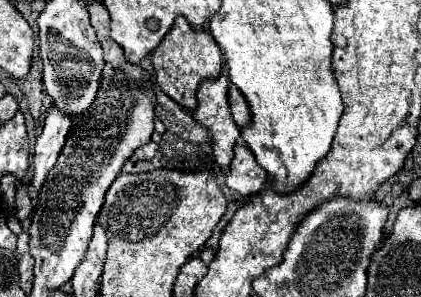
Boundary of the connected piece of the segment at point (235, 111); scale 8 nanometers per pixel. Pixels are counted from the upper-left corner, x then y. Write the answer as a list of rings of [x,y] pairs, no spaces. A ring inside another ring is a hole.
[[[230,83],[228,97],[230,97],[230,109],[232,109],[232,117],[234,117],[236,125],[238,125],[238,127],[246,127],[246,125],[252,121],[252,113],[250,113],[248,101],[246,101],[244,95],[238,91],[238,87],[232,85],[232,83]]]

